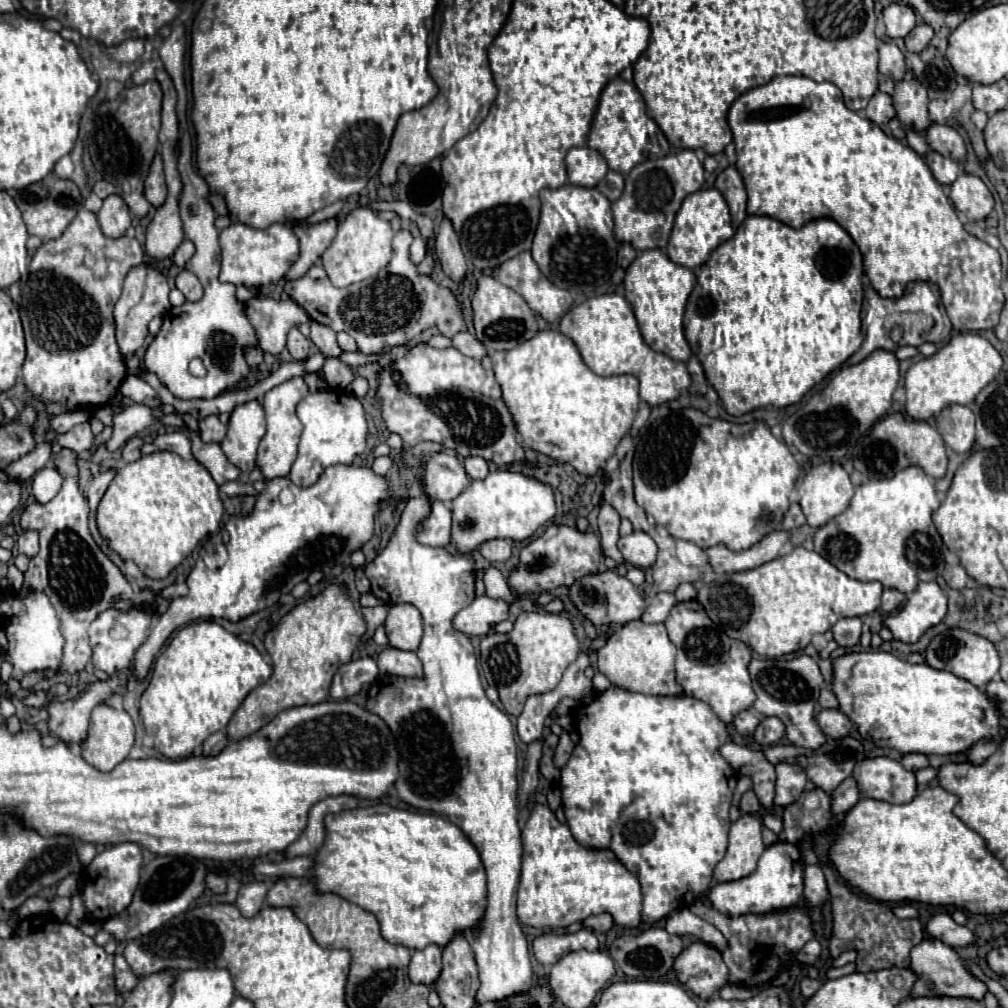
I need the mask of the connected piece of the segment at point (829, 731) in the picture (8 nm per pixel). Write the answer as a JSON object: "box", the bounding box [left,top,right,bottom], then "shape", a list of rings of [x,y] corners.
{"box":[818,709,852,739],"shape":[[[822,709],[818,715],[818,723],[822,733],[832,739],[846,737],[852,729],[852,721],[840,709]]]}

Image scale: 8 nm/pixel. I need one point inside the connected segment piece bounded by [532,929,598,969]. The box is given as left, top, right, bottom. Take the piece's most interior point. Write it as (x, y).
(548, 948)

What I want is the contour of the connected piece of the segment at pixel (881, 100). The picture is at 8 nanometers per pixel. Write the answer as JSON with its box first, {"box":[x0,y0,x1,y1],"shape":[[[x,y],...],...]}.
{"box":[864,91,896,125],"shape":[[[878,91],[878,93],[870,99],[868,107],[864,109],[864,115],[866,115],[870,121],[874,121],[876,125],[888,123],[888,121],[896,115],[896,113],[894,113],[894,107],[892,107],[892,97],[886,95],[886,93],[882,93],[882,91]]]}

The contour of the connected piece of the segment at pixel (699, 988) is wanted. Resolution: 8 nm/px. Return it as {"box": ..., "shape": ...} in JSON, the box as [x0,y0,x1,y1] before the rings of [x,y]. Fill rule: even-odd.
{"box":[674,941,728,999],"shape":[[[702,941],[686,947],[674,963],[678,981],[700,999],[710,999],[728,983],[728,967],[718,949]]]}

